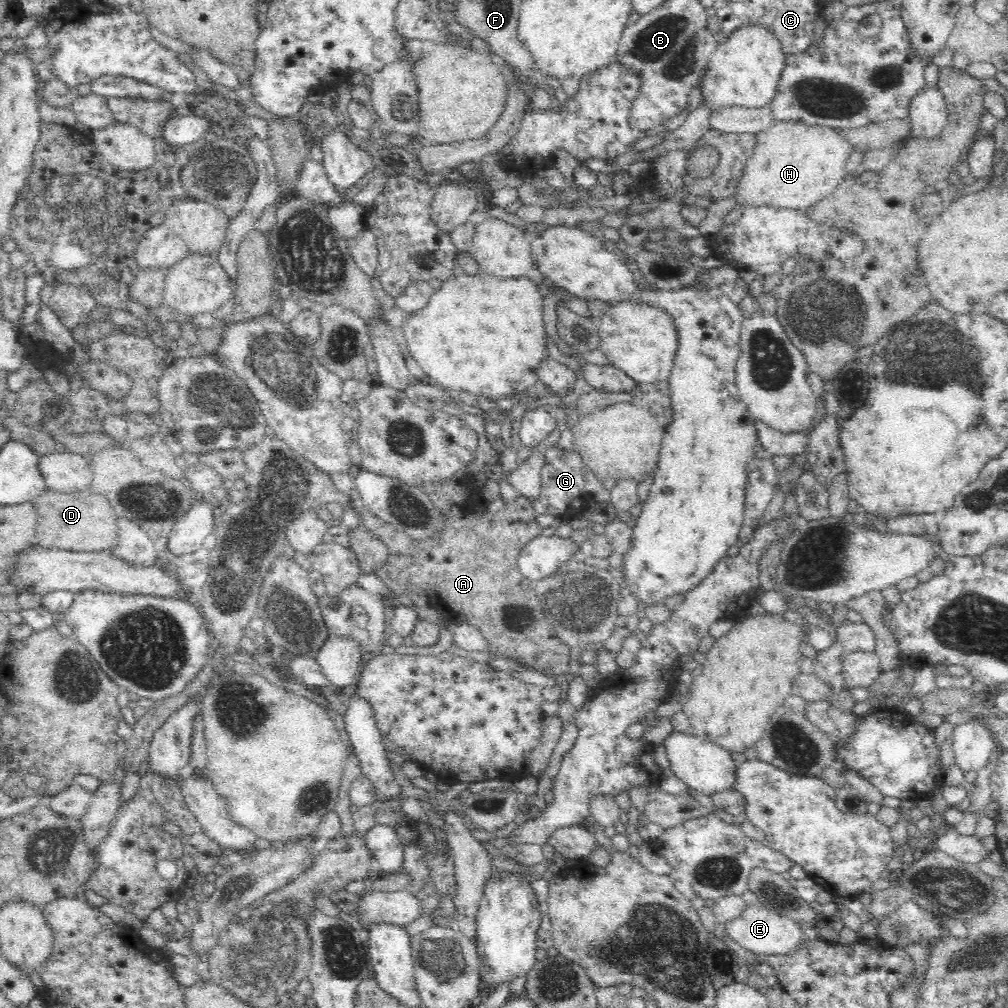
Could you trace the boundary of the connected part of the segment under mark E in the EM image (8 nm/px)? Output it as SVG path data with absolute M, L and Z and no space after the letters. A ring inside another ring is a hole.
M760 903L747 905L743 914L726 924L728 937L738 946L755 952L758 955L785 955L797 948L805 940L804 927L787 916L769 909Z

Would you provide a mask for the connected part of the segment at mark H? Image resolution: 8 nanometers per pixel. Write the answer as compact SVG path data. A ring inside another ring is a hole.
M774 121L772 128L757 134L753 153L745 162L743 173L735 194L740 206L791 207L792 210L806 210L830 194L834 194L846 176L851 146L838 136L837 129L823 126L808 126L802 122Z

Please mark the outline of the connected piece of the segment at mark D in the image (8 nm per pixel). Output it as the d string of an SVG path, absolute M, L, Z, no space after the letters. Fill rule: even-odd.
M46 489L33 502L38 509L38 516L40 516L35 528L35 537L37 544L41 547L50 548L50 546L54 546L60 550L74 550L74 552L80 552L80 550L82 552L102 552L114 544L114 536L118 534L116 514L112 512L108 500L102 494L98 494L94 490L64 494L64 492Z

